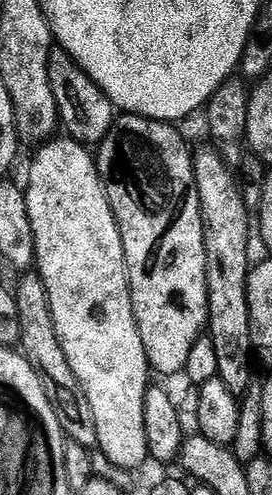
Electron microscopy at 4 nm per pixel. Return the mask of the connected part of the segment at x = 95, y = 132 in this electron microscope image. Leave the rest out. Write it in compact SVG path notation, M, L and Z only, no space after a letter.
M54 49L50 53L50 89L54 89L54 101L58 105L60 121L71 138L85 145L99 145L112 132L112 124L118 118L118 111L110 97L80 68L70 53Z

